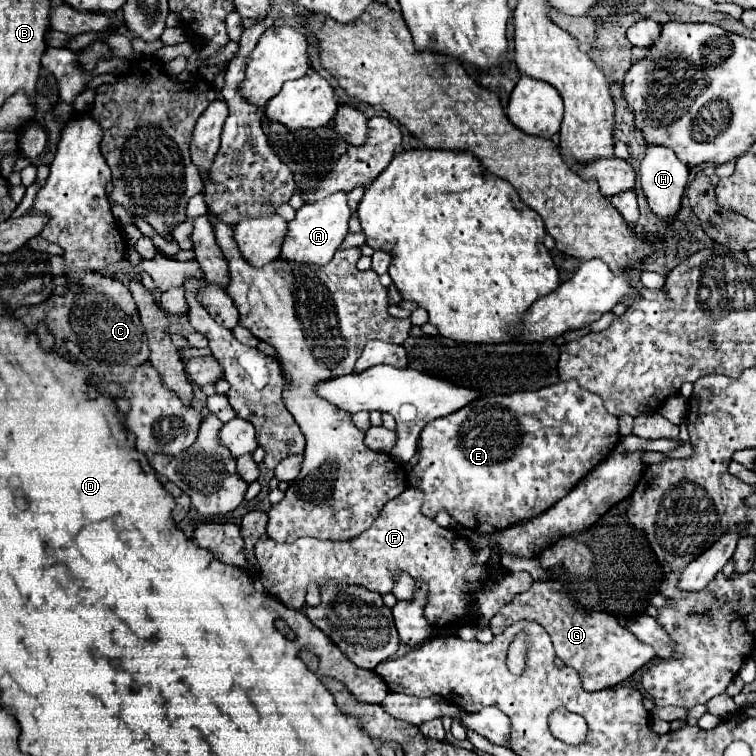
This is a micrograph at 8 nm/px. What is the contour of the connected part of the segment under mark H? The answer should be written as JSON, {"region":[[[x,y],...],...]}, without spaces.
{"region":[[[647,146],[645,158],[641,162],[641,186],[643,192],[647,196],[647,204],[653,210],[653,214],[659,220],[673,220],[675,214],[681,208],[681,198],[687,186],[687,176],[689,176],[689,168],[679,162],[679,158],[675,156],[673,150],[663,148],[663,146]]]}

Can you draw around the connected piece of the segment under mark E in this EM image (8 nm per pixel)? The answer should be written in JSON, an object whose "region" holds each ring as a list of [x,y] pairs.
{"region":[[[575,380],[559,382],[535,392],[483,396],[449,416],[431,420],[423,428],[419,436],[419,462],[415,466],[415,476],[419,478],[417,488],[423,492],[421,512],[427,518],[435,518],[439,510],[445,510],[461,526],[479,534],[531,520],[569,494],[587,472],[611,454],[619,438],[617,418],[605,412],[597,394],[583,390]]]}

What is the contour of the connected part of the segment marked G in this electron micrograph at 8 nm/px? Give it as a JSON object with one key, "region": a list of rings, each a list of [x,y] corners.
{"region":[[[545,580],[533,582],[533,586],[517,594],[513,602],[503,606],[489,622],[491,632],[497,636],[507,626],[519,620],[533,620],[549,632],[557,658],[563,660],[565,666],[571,666],[579,672],[581,686],[587,692],[597,692],[601,688],[613,688],[619,682],[627,680],[635,670],[655,658],[655,650],[639,642],[627,628],[623,628],[615,616],[607,612],[585,610],[575,604],[575,600],[567,594],[565,580]]]}

